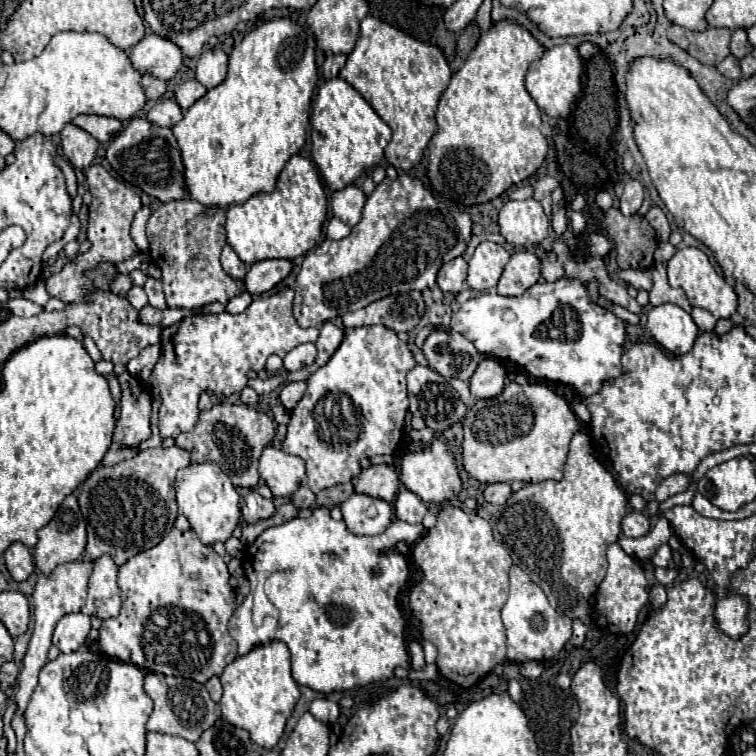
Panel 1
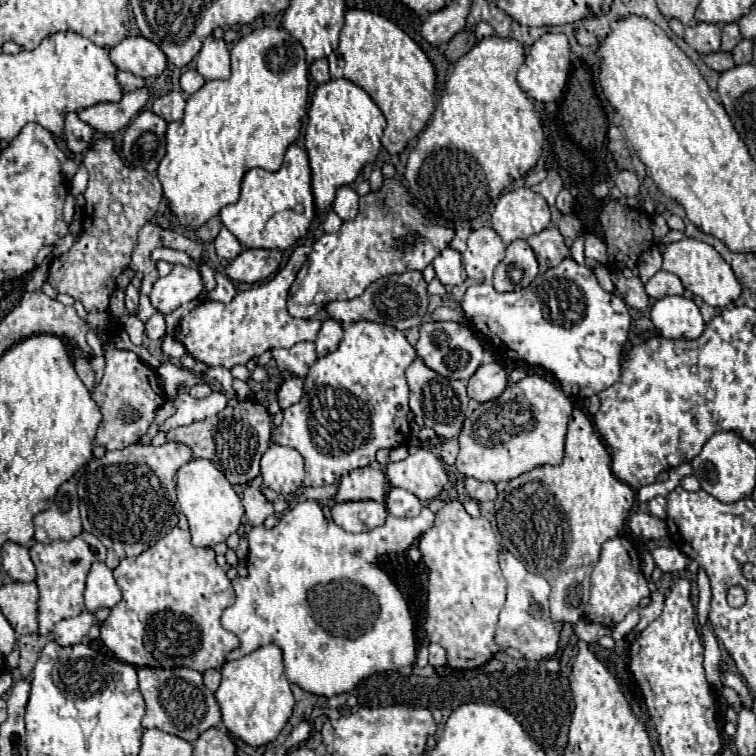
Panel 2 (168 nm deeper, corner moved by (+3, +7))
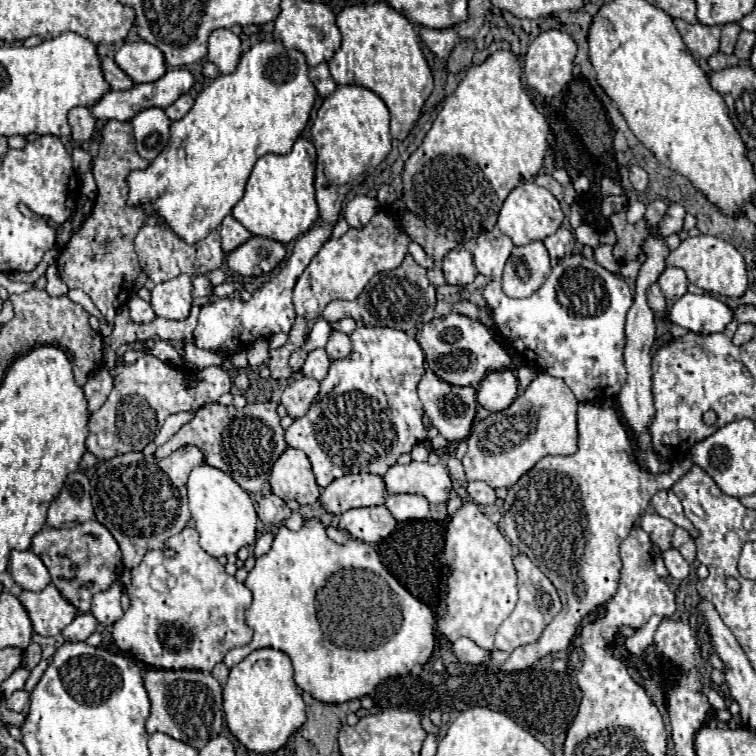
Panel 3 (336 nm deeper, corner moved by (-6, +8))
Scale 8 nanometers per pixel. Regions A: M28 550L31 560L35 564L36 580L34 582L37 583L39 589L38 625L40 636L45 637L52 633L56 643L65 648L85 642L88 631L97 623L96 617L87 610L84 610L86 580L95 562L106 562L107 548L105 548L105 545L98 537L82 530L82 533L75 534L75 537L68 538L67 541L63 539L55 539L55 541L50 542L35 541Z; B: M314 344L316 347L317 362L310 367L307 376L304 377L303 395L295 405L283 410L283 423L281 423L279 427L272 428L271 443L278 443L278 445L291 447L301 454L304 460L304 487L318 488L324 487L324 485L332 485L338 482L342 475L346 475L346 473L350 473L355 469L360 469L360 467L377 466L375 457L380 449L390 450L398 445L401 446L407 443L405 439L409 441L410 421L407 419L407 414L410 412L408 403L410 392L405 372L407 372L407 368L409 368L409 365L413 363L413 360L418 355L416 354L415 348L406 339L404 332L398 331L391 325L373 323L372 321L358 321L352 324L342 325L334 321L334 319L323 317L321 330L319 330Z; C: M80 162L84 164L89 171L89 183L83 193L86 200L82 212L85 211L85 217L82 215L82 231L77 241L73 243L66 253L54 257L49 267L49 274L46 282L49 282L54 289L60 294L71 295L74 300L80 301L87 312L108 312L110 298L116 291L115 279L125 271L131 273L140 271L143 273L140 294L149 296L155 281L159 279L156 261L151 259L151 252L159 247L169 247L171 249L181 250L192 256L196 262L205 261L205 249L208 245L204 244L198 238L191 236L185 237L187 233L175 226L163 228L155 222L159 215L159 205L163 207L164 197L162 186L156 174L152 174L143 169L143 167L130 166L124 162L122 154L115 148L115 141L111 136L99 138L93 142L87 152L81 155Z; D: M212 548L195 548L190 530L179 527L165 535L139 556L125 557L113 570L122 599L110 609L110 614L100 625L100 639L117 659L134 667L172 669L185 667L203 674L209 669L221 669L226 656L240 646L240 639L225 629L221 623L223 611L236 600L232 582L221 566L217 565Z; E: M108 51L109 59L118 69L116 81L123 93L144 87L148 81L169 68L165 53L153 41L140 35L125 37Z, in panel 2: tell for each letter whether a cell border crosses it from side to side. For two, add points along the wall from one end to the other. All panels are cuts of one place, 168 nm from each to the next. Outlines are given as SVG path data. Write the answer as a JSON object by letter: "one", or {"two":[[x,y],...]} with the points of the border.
{"A":{"two":[[84,610],[75,616],[62,618],[51,629],[51,632]]},"B":{"two":[[343,325],[343,333],[338,347],[325,356],[317,358]]},"C":{"two":[[154,221],[147,222],[137,232],[130,256],[129,270]]},"D":"one","E":{"two":[[118,70],[132,72],[147,82]]}}

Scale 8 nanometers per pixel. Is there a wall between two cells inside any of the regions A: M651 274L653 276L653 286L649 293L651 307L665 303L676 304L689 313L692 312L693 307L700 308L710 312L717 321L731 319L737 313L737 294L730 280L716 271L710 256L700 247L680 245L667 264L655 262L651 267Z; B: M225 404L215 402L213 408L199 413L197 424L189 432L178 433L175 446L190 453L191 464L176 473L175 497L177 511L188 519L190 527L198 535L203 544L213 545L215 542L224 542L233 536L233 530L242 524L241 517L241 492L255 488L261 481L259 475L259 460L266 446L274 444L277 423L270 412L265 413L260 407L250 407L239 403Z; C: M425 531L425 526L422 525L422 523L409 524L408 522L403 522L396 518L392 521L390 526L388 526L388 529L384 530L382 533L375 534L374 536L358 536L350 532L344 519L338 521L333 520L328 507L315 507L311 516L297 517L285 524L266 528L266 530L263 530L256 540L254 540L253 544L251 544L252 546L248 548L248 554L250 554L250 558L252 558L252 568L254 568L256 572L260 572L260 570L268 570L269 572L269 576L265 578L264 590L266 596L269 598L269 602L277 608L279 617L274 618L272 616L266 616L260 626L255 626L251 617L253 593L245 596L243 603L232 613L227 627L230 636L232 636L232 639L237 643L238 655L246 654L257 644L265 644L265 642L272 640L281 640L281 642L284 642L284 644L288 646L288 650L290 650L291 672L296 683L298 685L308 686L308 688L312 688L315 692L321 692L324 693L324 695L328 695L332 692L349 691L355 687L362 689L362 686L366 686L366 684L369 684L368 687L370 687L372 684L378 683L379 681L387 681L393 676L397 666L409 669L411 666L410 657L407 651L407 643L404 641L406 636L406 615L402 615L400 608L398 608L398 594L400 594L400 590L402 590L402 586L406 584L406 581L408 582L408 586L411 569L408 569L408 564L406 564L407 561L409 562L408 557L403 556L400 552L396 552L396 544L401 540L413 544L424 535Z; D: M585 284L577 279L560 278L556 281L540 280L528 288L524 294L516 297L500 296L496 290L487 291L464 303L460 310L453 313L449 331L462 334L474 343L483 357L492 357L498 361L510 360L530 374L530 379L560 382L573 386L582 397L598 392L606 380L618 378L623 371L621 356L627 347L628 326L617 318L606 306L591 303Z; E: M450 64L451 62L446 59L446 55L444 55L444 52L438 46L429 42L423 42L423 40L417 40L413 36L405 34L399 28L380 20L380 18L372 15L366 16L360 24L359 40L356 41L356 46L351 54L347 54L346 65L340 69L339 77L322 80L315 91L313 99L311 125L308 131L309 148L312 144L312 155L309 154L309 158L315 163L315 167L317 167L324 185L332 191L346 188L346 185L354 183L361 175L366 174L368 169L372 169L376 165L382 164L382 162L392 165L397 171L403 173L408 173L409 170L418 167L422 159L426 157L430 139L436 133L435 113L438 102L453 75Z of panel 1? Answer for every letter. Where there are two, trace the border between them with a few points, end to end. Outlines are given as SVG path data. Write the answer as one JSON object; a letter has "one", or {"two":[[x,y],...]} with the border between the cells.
{"A":{"two":[[666,264],[667,281],[673,287],[679,287],[683,291],[692,307]]},"B":{"two":[[191,463],[204,461],[215,463],[240,490]]},"C":"one","D":"one","E":{"two":[[339,77],[345,79],[361,95],[391,130],[391,137],[383,149],[384,161]]}}

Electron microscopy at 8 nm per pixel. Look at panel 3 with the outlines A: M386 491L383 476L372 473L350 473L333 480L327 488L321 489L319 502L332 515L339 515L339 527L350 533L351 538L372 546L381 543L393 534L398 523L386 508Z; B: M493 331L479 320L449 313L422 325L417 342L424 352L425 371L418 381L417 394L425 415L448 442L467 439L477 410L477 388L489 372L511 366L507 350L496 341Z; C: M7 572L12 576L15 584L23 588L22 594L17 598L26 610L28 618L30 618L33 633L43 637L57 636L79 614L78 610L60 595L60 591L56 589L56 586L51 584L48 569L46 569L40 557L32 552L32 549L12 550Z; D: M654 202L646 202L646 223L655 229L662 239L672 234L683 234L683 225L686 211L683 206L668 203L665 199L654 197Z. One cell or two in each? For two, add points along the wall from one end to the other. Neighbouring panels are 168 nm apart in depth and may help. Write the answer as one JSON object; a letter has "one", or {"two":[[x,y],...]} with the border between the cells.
{"A":{"two":[[384,505],[353,507],[339,515]]},"B":{"two":[[425,369],[431,369],[441,379],[449,383],[471,385],[476,388]]},"C":{"two":[[50,583],[39,591],[23,590]]},"D":{"two":[[668,203],[666,210],[657,223],[656,229]]}}

